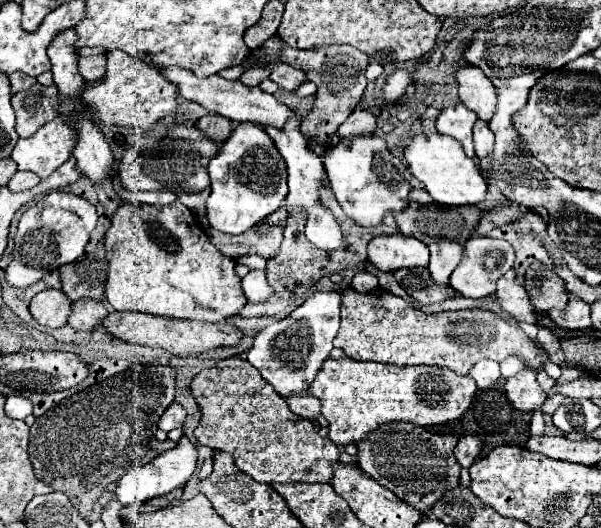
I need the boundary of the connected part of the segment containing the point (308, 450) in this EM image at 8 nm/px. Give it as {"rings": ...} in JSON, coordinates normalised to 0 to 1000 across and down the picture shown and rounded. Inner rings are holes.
{"rings":[[[401,674],[364,682],[354,697],[331,705],[318,720],[318,746],[334,773],[334,799],[324,811],[331,841],[374,852],[388,864],[391,879],[428,913],[481,917],[481,913],[551,913],[554,879],[564,875],[564,848],[541,826],[534,826],[521,799],[494,792],[461,742],[428,708],[421,693]]]}

